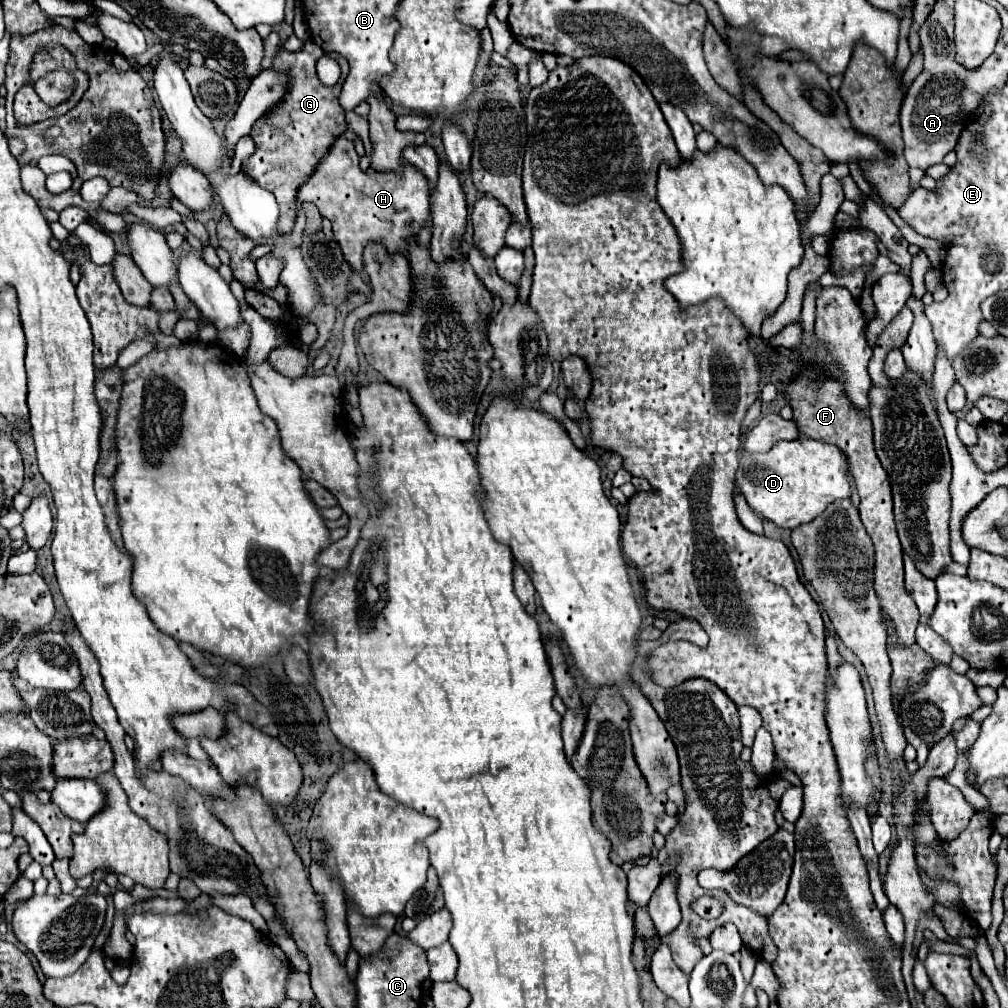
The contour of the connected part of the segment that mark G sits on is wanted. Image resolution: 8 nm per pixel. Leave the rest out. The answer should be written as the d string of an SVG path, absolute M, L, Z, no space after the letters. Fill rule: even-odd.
M305 41L305 45L293 53L281 47L271 67L287 75L287 91L283 99L273 109L269 109L261 119L257 119L255 125L251 127L249 135L255 141L255 151L243 161L241 171L245 171L245 175L249 175L257 185L265 187L277 197L279 203L277 227L281 227L281 231L285 233L291 233L297 217L295 199L299 187L313 175L317 163L327 155L333 141L347 131L345 111L339 105L339 91L341 83L349 73L349 65L347 59L343 59L343 55L325 53L317 43ZM321 55L335 59L341 67L341 79L335 87L325 87L315 73L315 63Z

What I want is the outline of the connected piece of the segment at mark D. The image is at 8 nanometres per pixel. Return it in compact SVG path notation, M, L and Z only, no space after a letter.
M801 435L795 441L781 441L767 453L753 453L753 455L743 453L739 461L735 485L743 491L749 507L755 513L761 513L763 517L785 529L795 529L801 523L813 521L817 515L825 511L829 503L837 499L851 499L853 493L849 483L849 463L845 459L845 453L841 453L839 447L815 439L807 439L805 435Z

